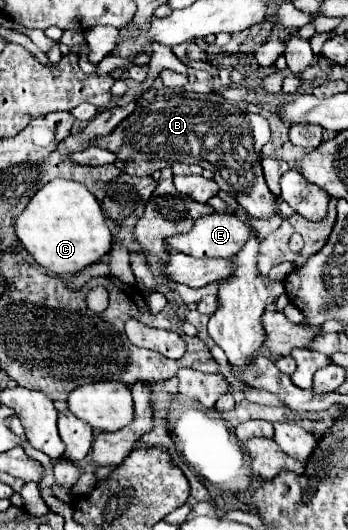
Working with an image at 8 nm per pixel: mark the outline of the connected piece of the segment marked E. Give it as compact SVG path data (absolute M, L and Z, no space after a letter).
M212 213L212 215L196 219L188 233L168 237L166 245L172 251L180 251L180 253L186 253L186 255L192 255L192 257L208 257L208 259L224 257L226 259L226 257L236 255L238 249L244 247L244 241L248 241L250 233L252 231L250 231L248 221L240 221L236 215L230 215L230 213L224 213L224 215Z

